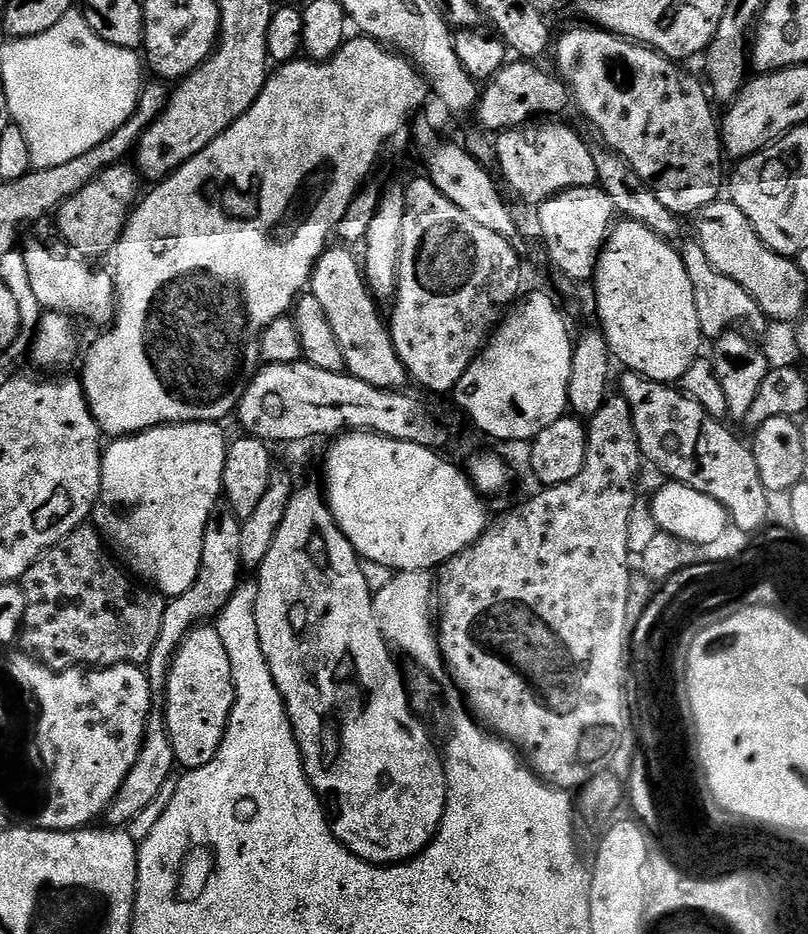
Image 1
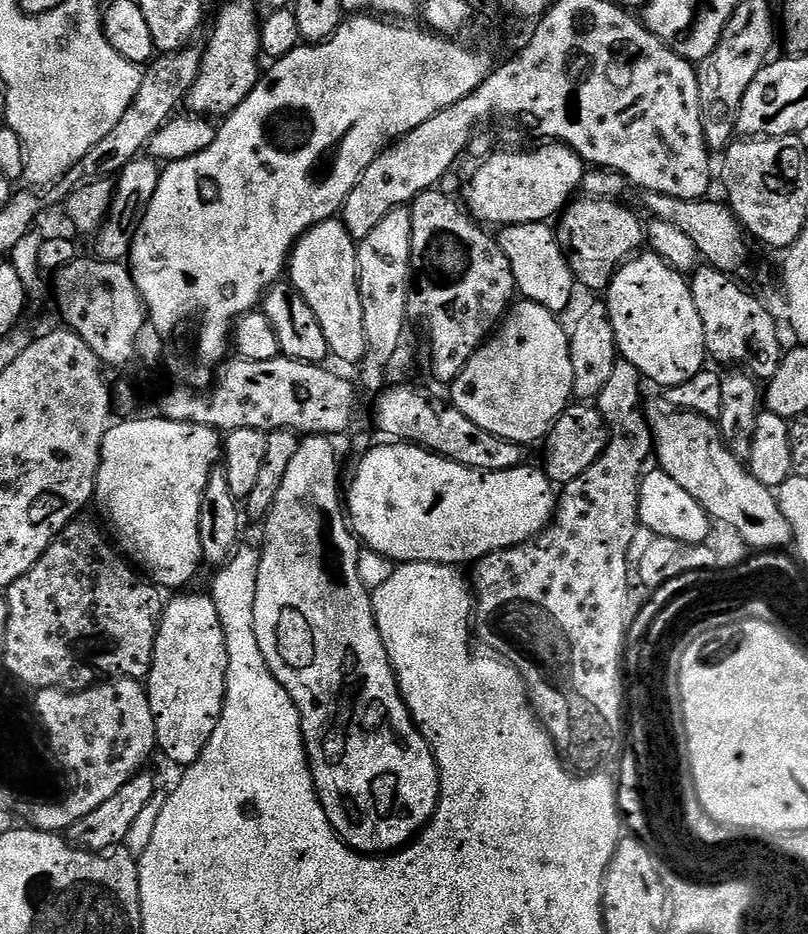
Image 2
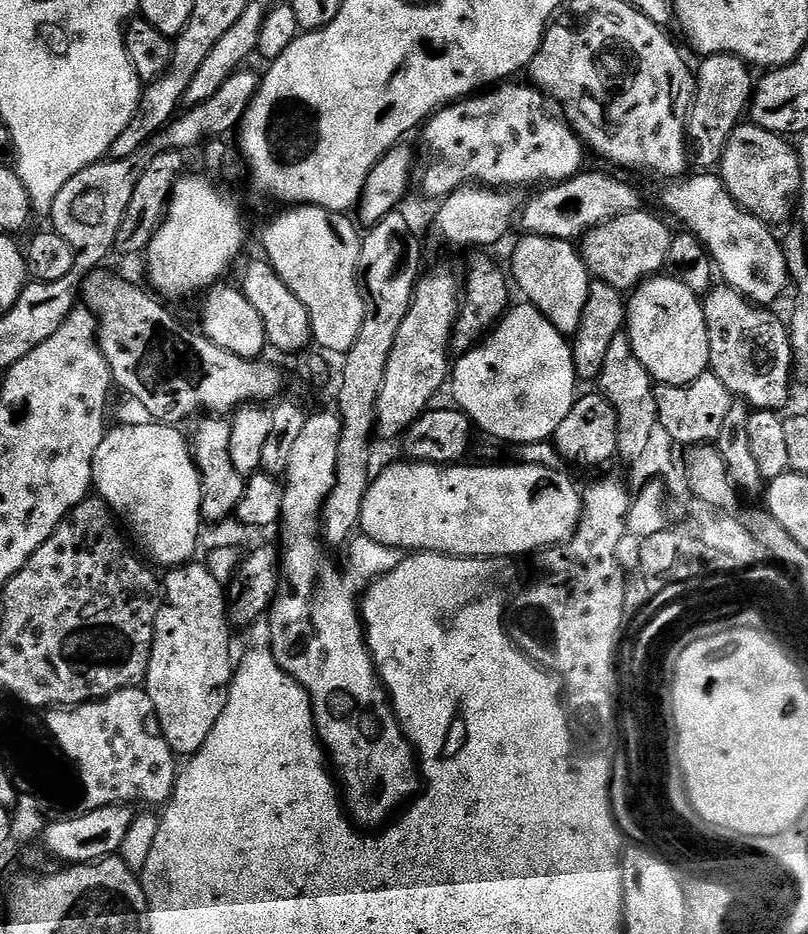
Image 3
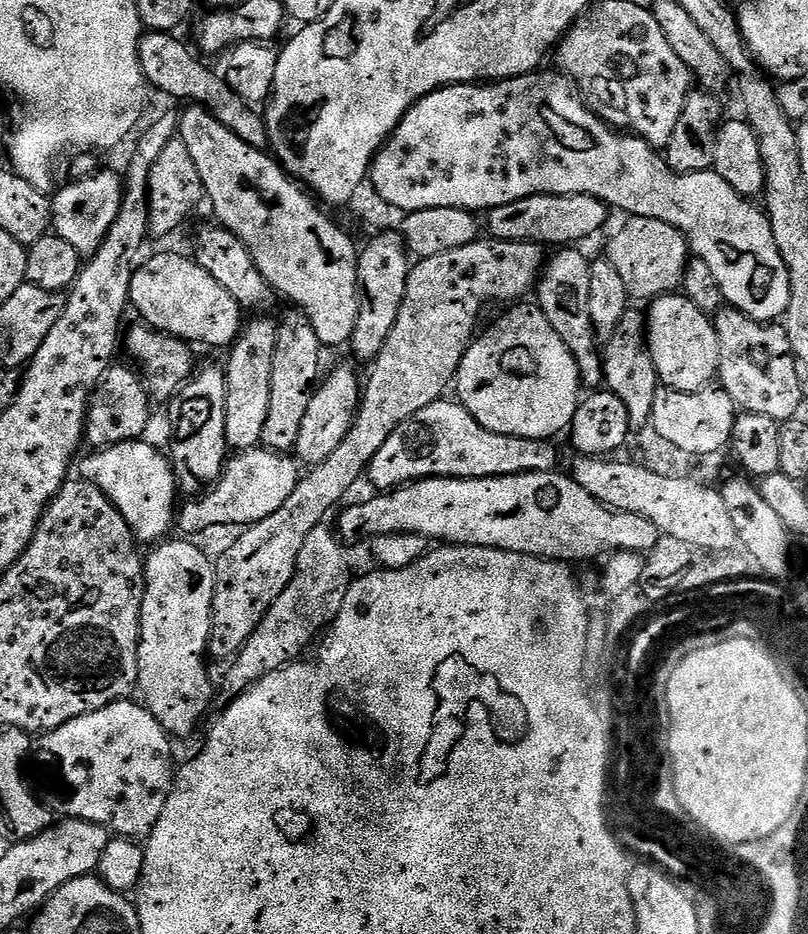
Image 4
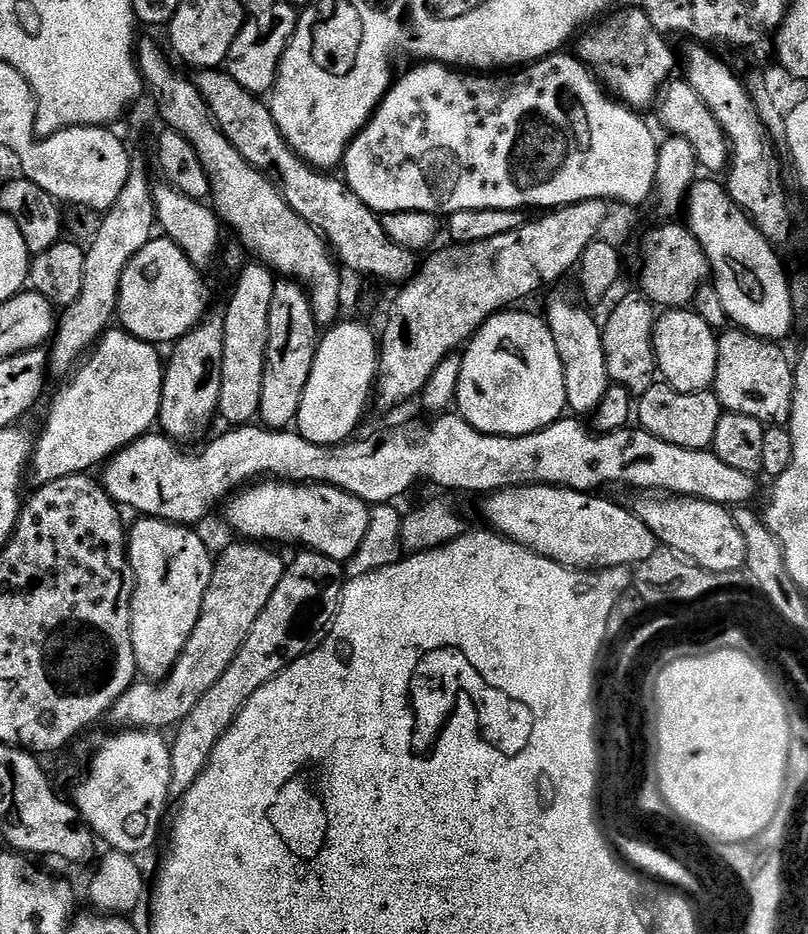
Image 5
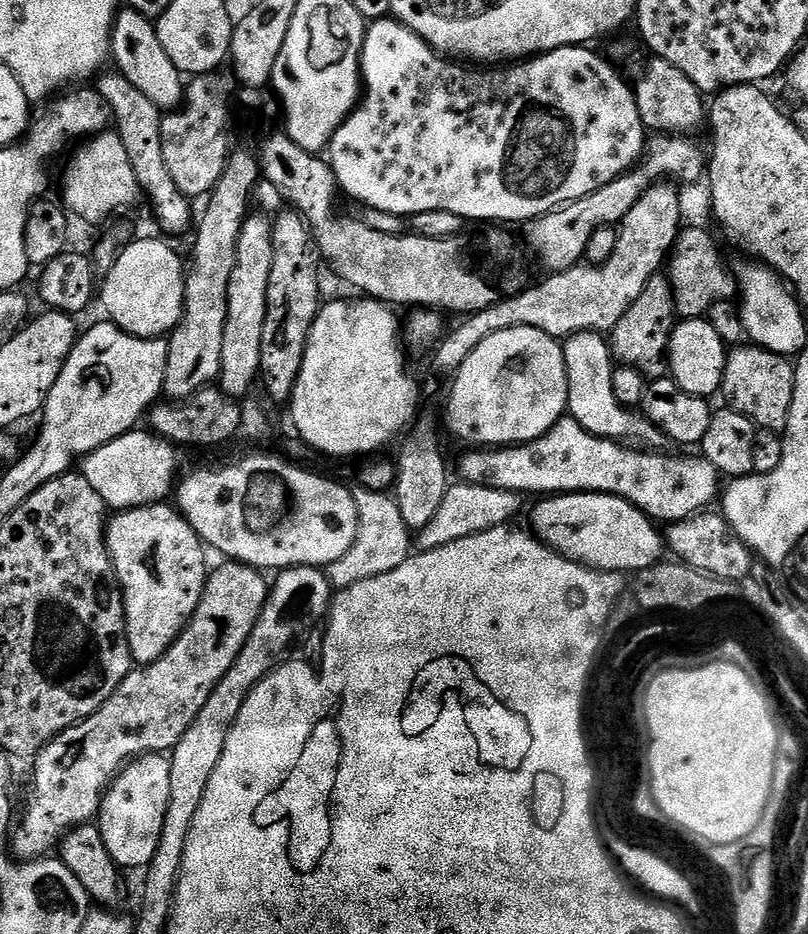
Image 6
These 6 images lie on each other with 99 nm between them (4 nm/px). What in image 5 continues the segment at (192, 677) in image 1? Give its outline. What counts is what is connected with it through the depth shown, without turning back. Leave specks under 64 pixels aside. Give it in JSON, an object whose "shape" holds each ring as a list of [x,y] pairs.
{"shape":[[[155,518],[137,519],[137,524],[131,525],[128,532],[128,564],[132,567],[132,641],[134,642],[134,658],[141,677],[147,678],[152,682],[159,682],[172,671],[178,662],[186,642],[190,642],[190,634],[194,634],[194,626],[198,626],[198,618],[202,614],[202,602],[206,598],[206,590],[210,586],[212,569],[214,567],[213,553],[208,553],[208,548],[204,545],[202,537],[191,527],[183,524],[172,524],[169,520],[157,520]]]}

